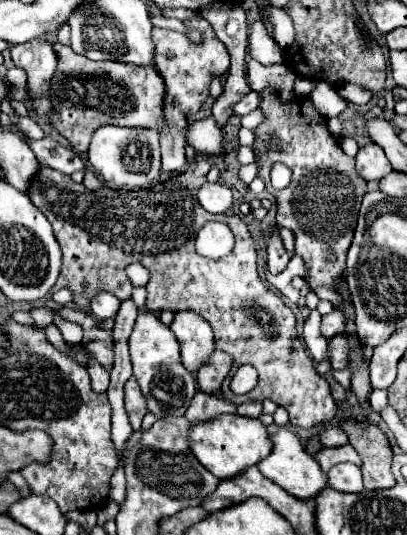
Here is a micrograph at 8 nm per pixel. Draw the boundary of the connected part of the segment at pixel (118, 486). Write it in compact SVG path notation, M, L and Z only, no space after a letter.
M119 461L119 467L117 467L117 471L115 471L115 475L111 477L111 493L109 493L109 497L117 503L117 505L121 505L123 501L125 501L125 477L123 477L123 465L121 465L121 461Z

